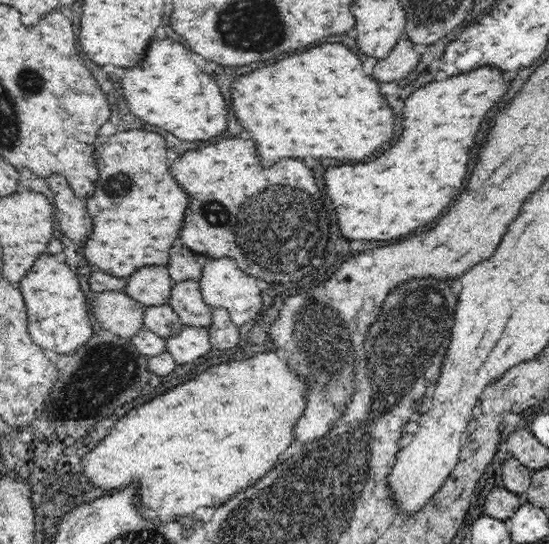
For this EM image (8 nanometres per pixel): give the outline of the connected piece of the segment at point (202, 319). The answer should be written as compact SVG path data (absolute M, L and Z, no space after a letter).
M188 280L174 284L168 304L188 327L208 328L213 323L212 308L203 300L199 282Z

